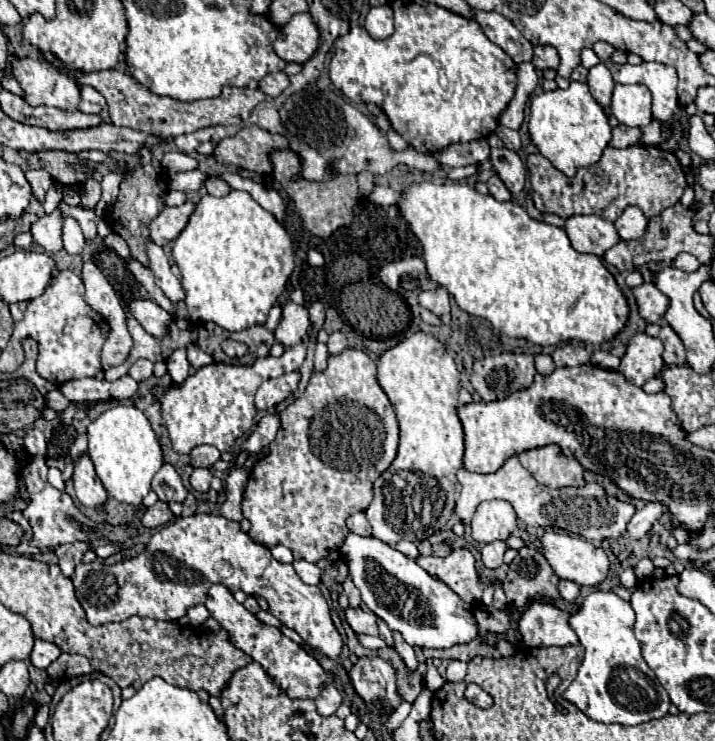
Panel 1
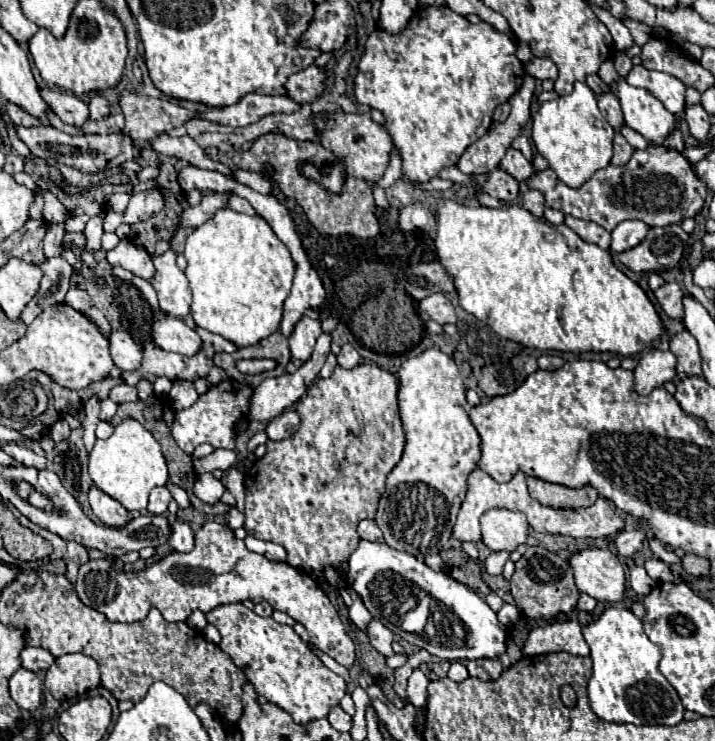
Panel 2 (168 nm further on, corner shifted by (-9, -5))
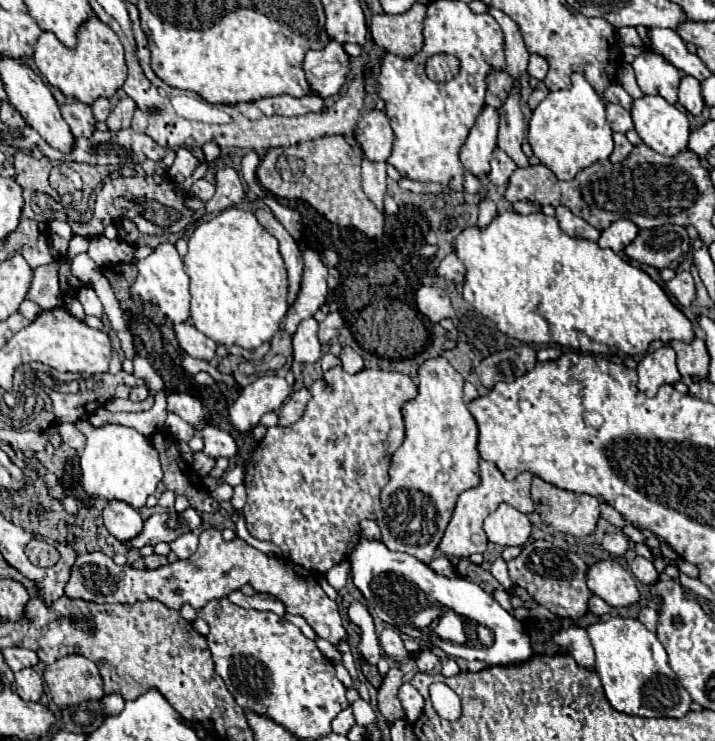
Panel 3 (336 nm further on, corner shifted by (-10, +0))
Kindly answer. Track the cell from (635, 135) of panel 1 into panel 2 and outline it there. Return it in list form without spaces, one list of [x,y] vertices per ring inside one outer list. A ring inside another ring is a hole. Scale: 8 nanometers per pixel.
[[[617,132],[615,134],[615,140],[613,140],[613,158],[611,158],[611,164],[613,166],[621,166],[621,164],[627,164],[629,158],[633,154],[633,148],[629,146],[629,142]]]

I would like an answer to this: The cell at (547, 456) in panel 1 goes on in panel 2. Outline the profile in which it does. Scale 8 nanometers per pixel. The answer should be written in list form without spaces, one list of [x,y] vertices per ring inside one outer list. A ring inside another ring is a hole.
[[[527,478],[529,484],[529,494],[539,502],[549,508],[589,508],[597,500],[597,492],[591,486],[585,486],[581,490],[557,486],[543,482],[539,478]]]

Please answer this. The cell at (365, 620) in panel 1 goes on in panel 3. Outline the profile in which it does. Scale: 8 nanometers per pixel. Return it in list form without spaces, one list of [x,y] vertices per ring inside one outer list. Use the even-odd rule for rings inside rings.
[[[384,629],[380,633],[380,645],[390,659],[394,659],[398,663],[404,663],[408,659],[408,651],[404,649],[404,643],[394,629]]]

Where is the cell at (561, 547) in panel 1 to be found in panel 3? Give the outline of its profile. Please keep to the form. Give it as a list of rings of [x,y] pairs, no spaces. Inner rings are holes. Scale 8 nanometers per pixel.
[[[602,559],[590,565],[586,583],[588,589],[602,597],[610,607],[628,607],[640,599],[632,573],[612,559]]]

